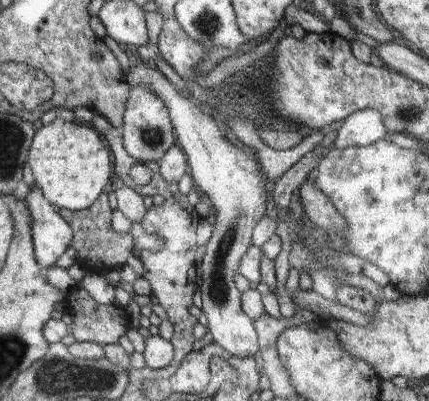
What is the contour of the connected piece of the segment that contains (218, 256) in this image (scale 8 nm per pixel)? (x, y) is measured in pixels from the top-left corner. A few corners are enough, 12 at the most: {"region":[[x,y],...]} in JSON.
{"region":[[142,62],[125,74],[166,107],[189,176],[216,210],[198,290],[214,344],[259,350],[233,276],[266,215],[252,151]]}

